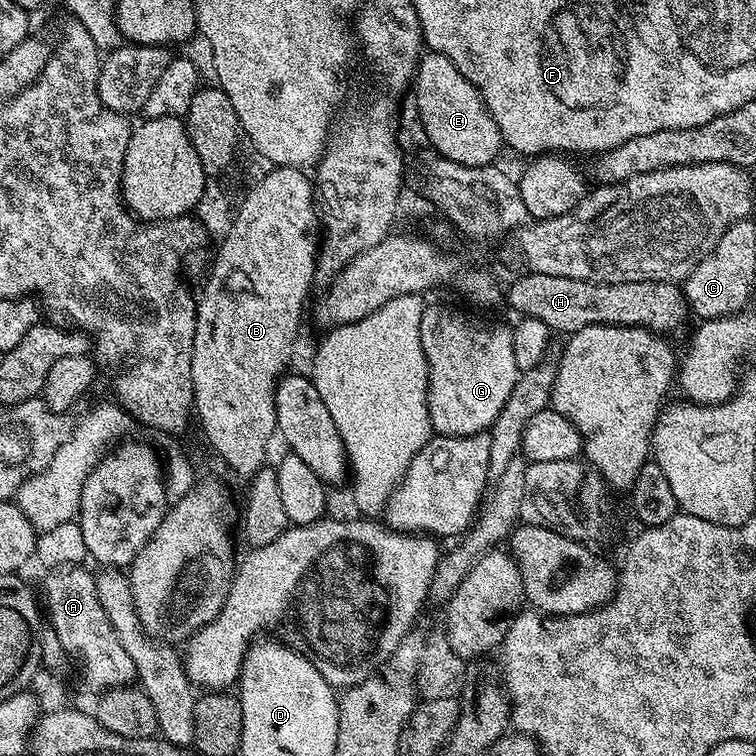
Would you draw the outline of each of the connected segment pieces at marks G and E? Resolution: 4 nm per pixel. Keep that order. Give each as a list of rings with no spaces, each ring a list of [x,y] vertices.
[[[429,303],[422,314],[420,337],[428,363],[428,413],[433,433],[441,436],[473,436],[479,432],[488,432],[502,406],[506,406],[506,398],[510,398],[510,390],[514,390],[514,382],[521,374],[514,362],[512,328],[496,320],[471,316],[448,304]]]
[[[431,50],[425,51],[420,57],[420,63],[416,66],[414,77],[414,89],[416,88],[416,112],[420,115],[420,124],[424,127],[424,132],[428,135],[428,140],[433,144],[435,151],[439,155],[445,156],[447,160],[458,162],[462,166],[486,166],[487,164],[496,164],[502,141],[498,122],[490,114],[490,110],[484,104],[480,97],[480,92],[475,84],[471,84],[468,79],[446,58],[441,52]]]

